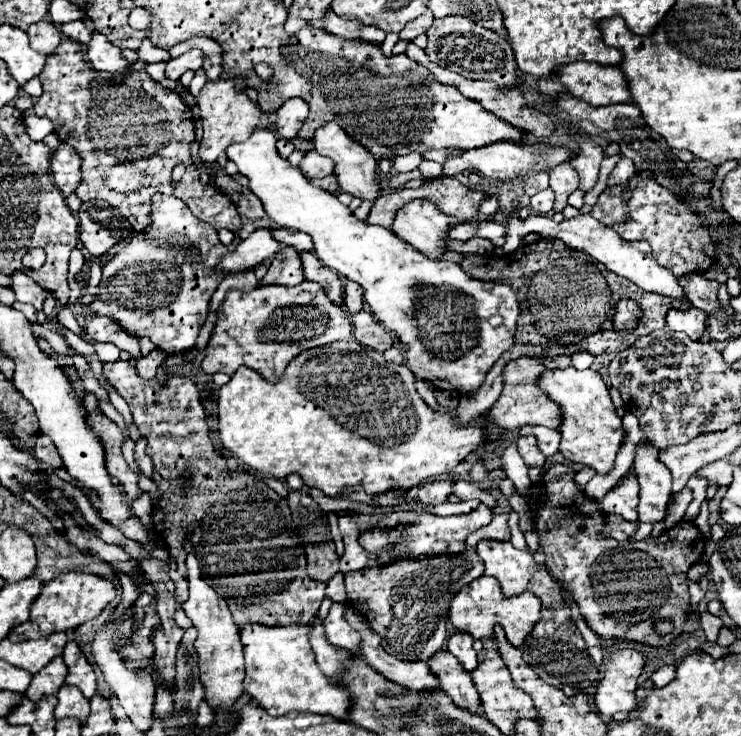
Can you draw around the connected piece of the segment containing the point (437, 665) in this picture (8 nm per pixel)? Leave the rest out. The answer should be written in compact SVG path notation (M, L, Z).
M448 650L436 652L428 660L428 664L432 666L432 672L440 682L440 690L444 690L454 700L454 704L460 704L462 708L472 708L472 712L482 712L480 698L470 674L460 668L460 662Z

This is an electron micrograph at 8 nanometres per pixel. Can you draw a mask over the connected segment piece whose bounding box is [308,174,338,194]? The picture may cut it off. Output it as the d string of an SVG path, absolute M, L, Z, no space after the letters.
M334 174L328 175L324 178L319 179L316 182L314 179L308 180L312 185L327 190L330 193L336 193L338 191L338 181Z

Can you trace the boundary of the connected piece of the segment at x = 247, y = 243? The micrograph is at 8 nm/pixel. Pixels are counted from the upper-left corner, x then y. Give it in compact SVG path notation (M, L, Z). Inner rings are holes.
M258 228L254 230L240 246L230 252L226 258L222 258L220 268L226 272L238 272L244 268L254 268L260 262L272 260L276 252L280 250L280 242L274 238L270 228Z

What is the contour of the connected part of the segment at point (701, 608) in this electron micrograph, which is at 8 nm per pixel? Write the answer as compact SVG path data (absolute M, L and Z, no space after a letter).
M702 600L700 604L698 604L698 620L700 620L700 626L702 626L702 630L704 630L704 634L706 634L706 638L710 640L710 642L714 642L716 640L716 636L718 636L718 630L724 626L722 624L722 620L720 618L716 618L716 616L712 616L710 612L708 612L708 602L706 600Z

